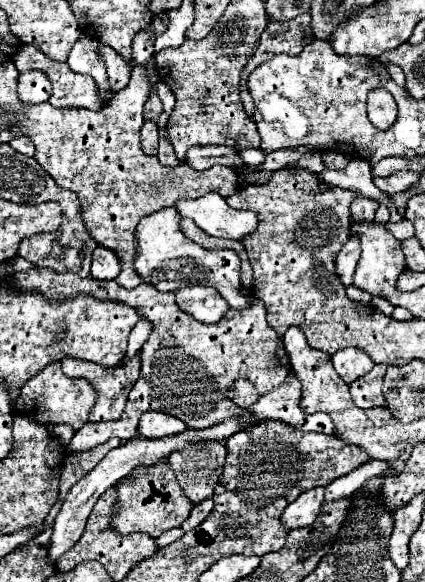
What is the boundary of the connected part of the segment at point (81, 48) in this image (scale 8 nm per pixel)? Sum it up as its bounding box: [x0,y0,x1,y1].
[67,35,113,103]

